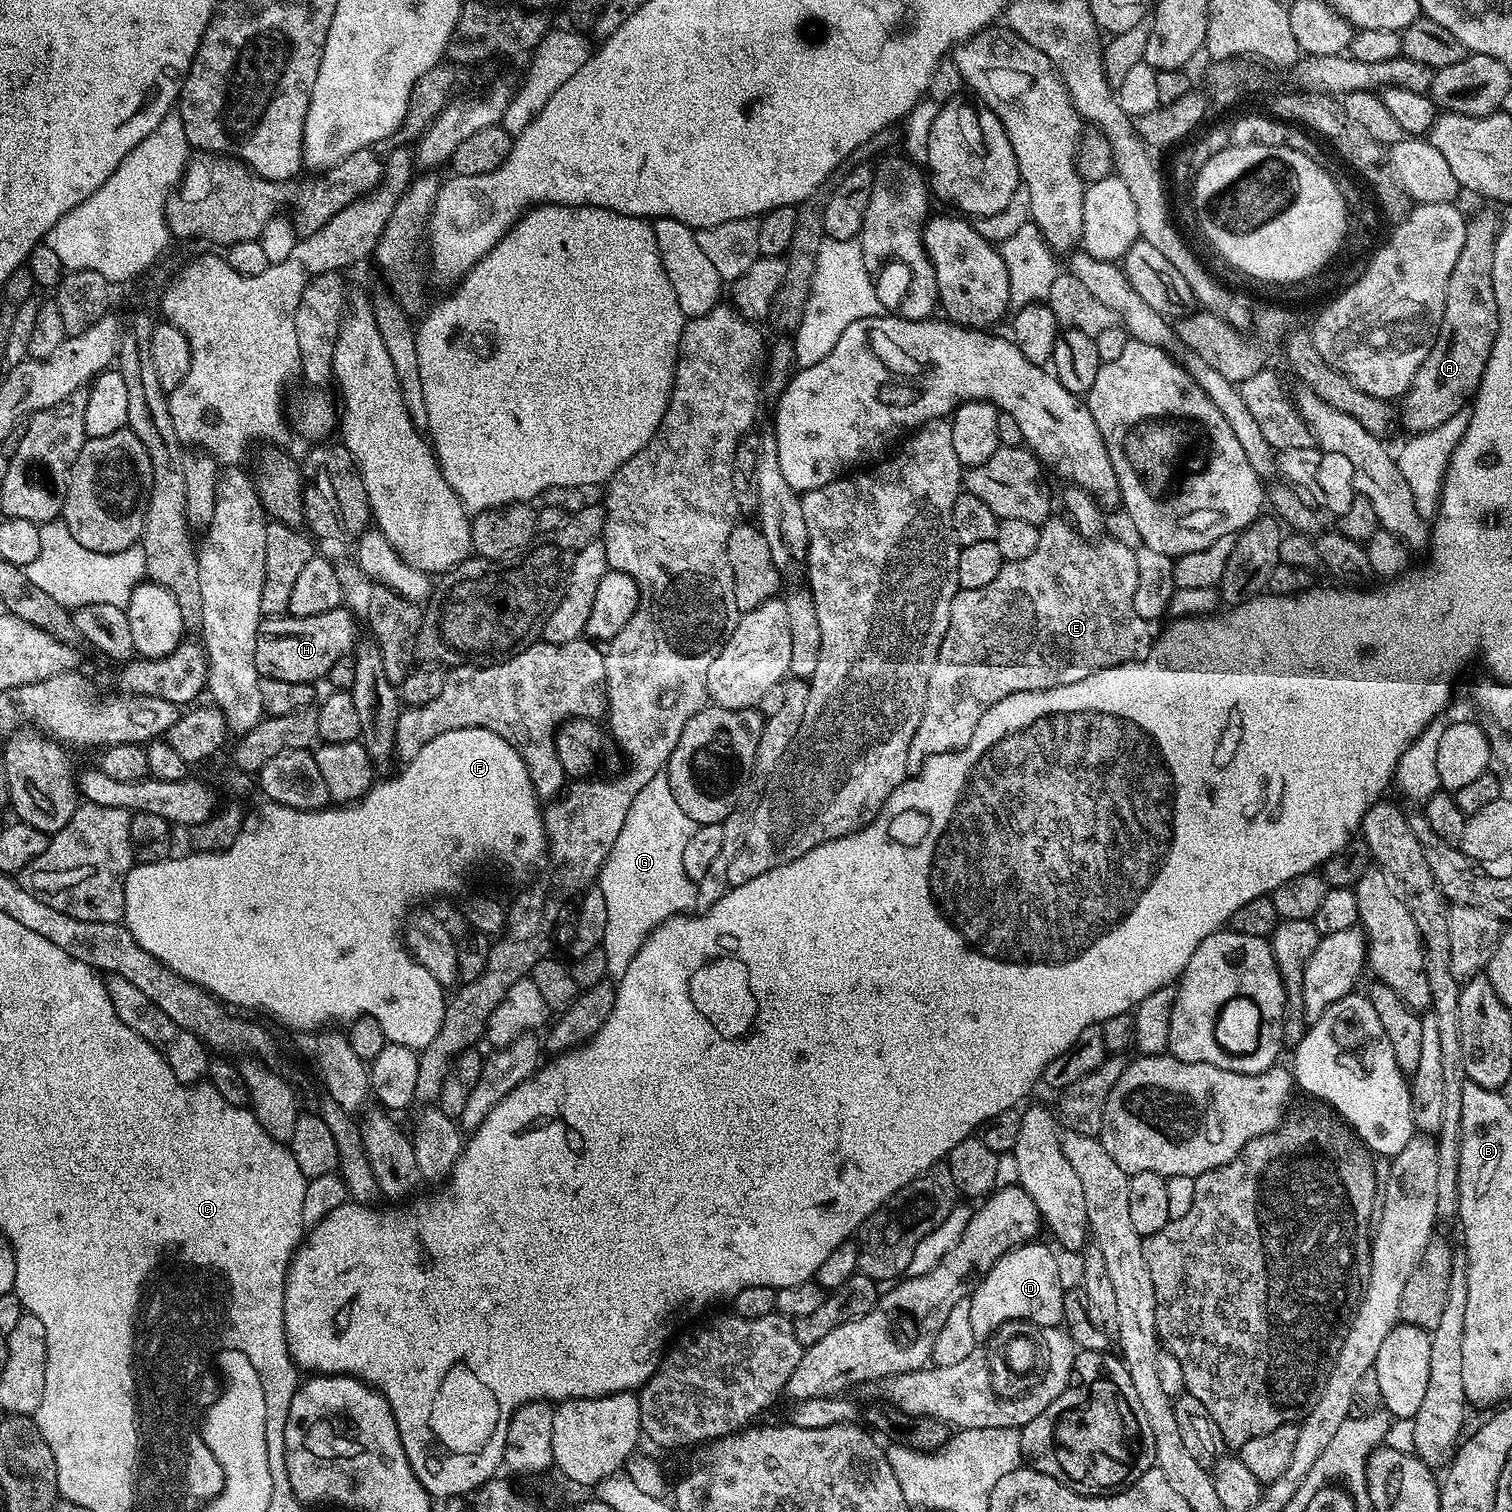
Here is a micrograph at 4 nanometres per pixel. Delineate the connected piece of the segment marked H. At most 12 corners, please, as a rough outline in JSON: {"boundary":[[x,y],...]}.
{"boundary":[[341,606],[261,619],[261,677],[312,684],[353,651]]}

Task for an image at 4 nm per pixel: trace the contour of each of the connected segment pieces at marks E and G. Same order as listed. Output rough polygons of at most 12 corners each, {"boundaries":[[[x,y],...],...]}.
{"boundaries":[[[1049,519],[960,588],[909,773],[1141,655],[1135,551]],[[667,771],[638,790],[598,877],[609,977],[696,908],[694,825]]]}

